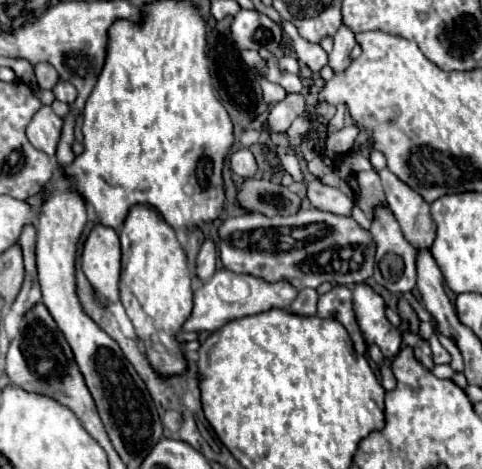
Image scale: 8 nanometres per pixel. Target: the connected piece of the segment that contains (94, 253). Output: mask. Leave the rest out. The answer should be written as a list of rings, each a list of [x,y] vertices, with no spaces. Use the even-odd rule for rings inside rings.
[[[95,225],[95,229],[89,233],[85,241],[81,267],[97,295],[105,297],[107,303],[119,301],[121,249],[119,237],[113,229]]]

